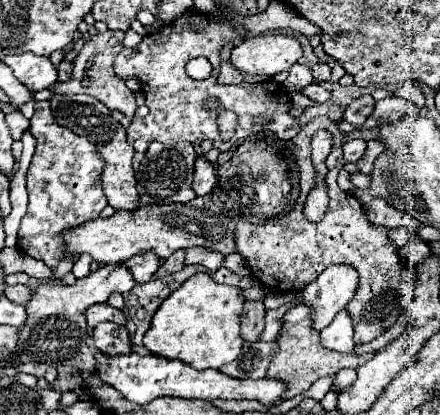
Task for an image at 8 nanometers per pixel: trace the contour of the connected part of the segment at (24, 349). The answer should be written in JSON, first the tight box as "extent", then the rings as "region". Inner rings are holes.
{"extent":[17,264,135,376],"region":[[[105,264],[99,270],[91,272],[87,278],[77,280],[71,286],[63,284],[41,284],[29,304],[27,304],[27,322],[19,332],[17,350],[21,352],[23,362],[45,362],[49,366],[71,366],[87,376],[95,368],[95,358],[87,346],[87,322],[83,312],[99,302],[107,302],[113,292],[131,292],[135,278],[125,264]]]}

